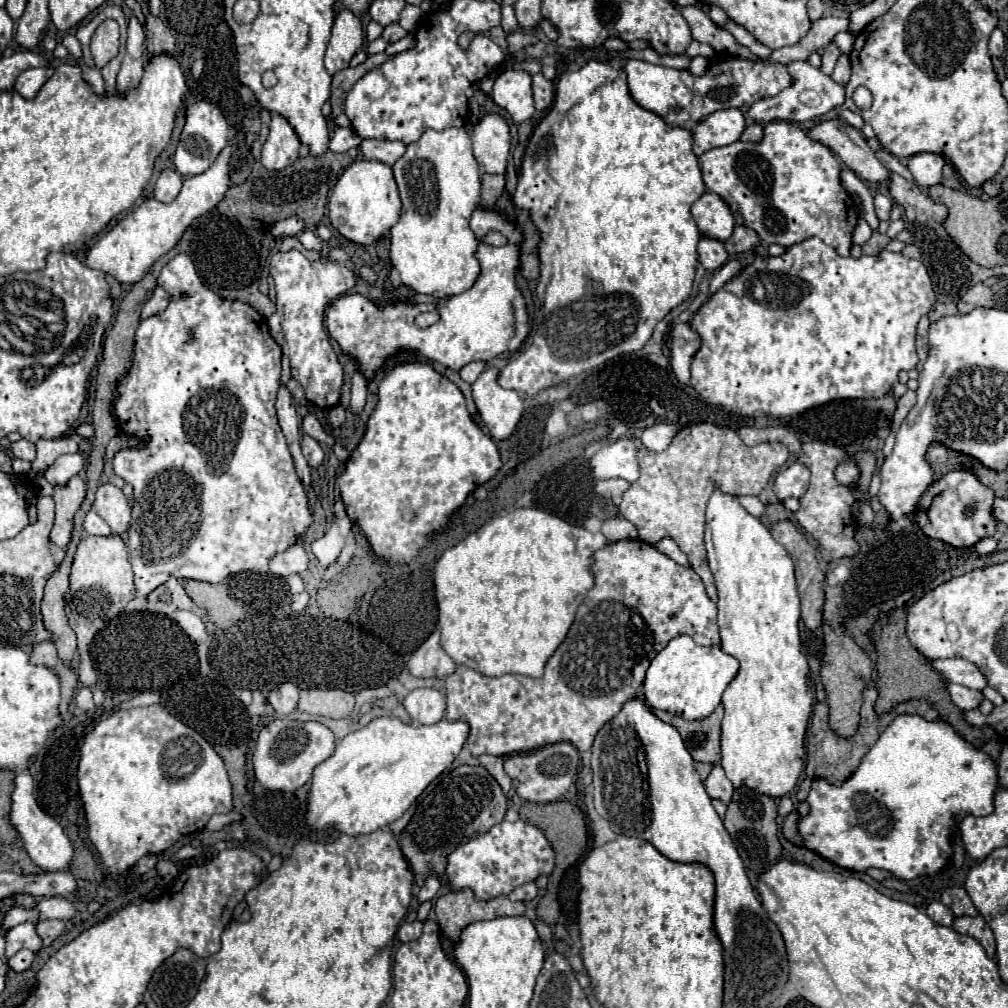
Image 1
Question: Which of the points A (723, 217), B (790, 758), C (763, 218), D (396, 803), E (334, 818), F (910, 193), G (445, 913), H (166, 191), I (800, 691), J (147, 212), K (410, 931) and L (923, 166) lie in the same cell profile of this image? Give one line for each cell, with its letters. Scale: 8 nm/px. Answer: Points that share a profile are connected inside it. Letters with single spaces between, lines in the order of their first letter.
A
B I
C
D E
F
G
H
J
K
L

